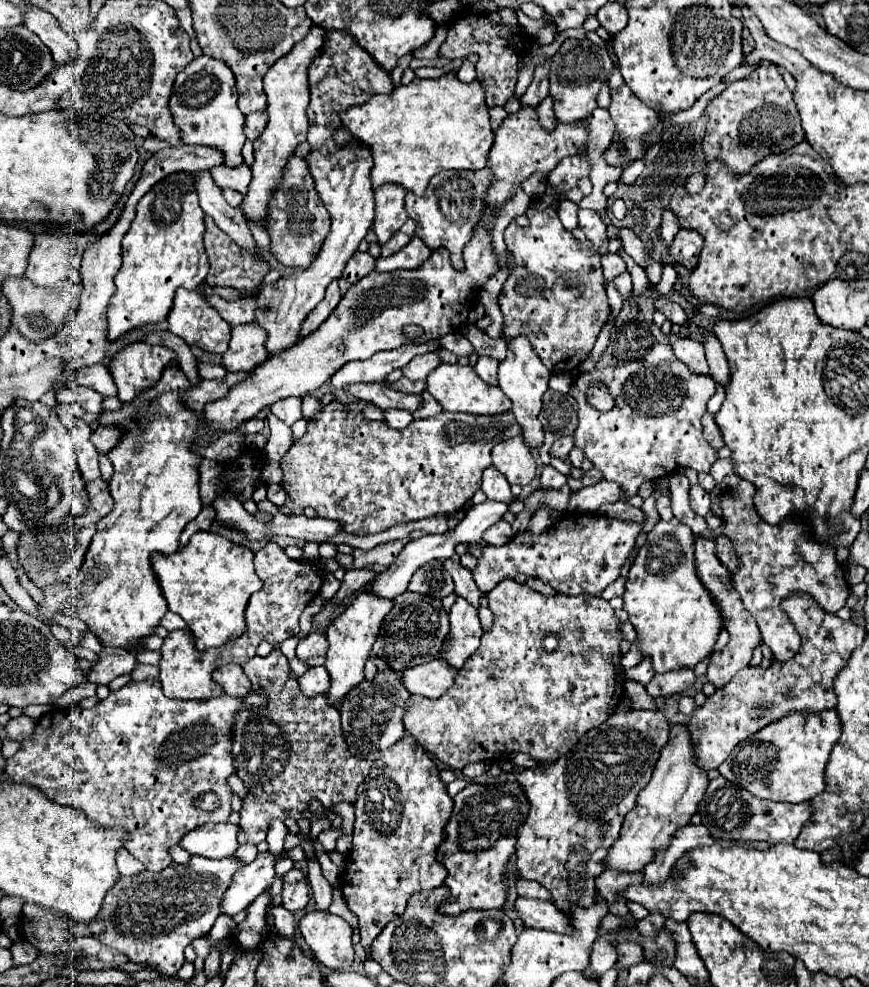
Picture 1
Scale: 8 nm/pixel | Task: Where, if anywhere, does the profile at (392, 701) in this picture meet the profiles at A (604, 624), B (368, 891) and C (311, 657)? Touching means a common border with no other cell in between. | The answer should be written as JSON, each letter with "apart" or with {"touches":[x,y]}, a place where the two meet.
{"A":{"touches":[404,715]},"B":{"touches":[388,747]},"C":"apart"}

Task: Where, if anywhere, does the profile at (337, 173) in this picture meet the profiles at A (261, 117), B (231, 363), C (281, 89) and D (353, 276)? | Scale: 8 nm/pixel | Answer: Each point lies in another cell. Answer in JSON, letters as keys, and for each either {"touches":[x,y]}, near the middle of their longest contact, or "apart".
{"A":"apart","B":{"touches":[265,333]},"C":{"touches":[308,85]},"D":{"touches":[346,263]}}

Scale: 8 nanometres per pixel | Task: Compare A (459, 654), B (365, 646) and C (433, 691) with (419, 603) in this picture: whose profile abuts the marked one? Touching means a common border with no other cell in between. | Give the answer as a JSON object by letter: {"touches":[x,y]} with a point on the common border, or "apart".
{"A":{"touches":[449,623]},"B":{"touches":[380,625]},"C":{"touches":[420,664]}}

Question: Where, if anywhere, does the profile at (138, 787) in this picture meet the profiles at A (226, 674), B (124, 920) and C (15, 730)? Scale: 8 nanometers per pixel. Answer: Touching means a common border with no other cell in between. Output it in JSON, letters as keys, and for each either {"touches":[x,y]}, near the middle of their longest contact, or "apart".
{"A":{"touches":[235,696]},"B":{"touches":[159,870]},"C":{"touches":[32,732]}}

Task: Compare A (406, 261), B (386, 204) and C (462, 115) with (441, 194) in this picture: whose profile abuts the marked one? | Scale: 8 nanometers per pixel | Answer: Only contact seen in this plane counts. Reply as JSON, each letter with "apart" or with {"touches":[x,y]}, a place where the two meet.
{"A":{"touches":[423,241]},"B":{"touches":[404,205]},"C":{"touches":[444,171]}}

